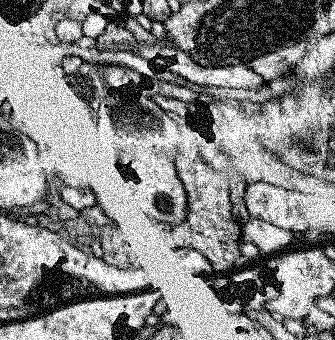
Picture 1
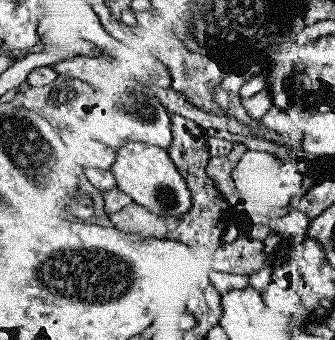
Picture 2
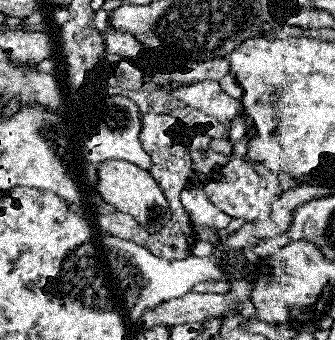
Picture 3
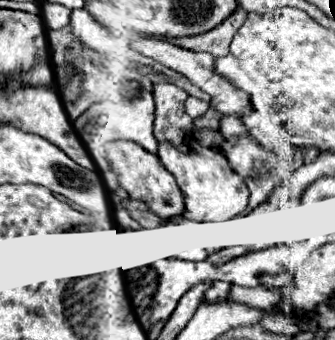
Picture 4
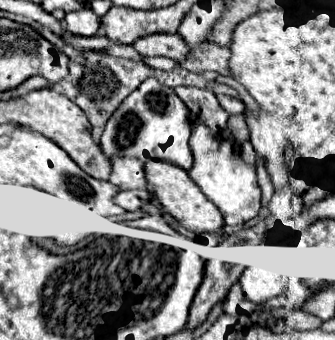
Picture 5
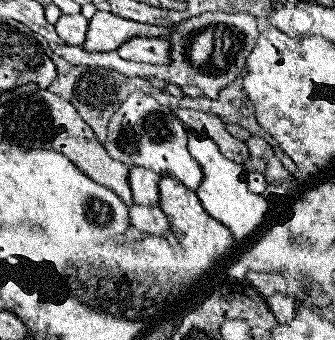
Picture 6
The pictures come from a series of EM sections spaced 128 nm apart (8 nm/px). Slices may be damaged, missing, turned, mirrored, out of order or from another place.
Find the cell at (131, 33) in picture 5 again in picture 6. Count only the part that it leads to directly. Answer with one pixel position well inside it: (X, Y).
(107, 31)

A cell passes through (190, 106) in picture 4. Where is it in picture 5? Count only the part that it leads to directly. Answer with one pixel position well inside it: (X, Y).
(235, 106)

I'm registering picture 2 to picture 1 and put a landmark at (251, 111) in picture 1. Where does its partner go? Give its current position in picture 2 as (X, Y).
(241, 96)

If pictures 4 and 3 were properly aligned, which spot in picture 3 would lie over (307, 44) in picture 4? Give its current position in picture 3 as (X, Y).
(317, 71)

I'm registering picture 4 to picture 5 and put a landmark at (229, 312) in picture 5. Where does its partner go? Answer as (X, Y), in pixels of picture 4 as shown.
(216, 303)

